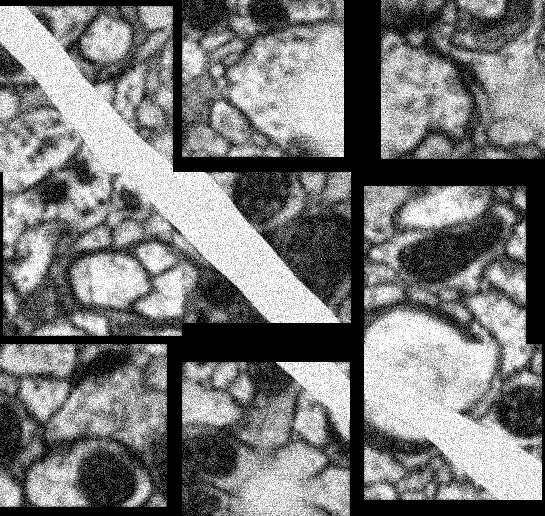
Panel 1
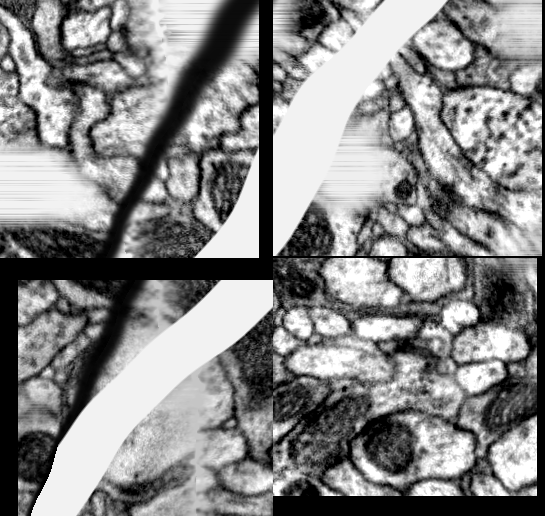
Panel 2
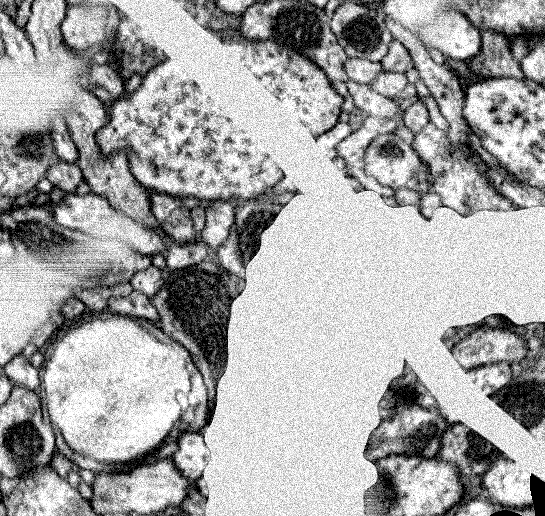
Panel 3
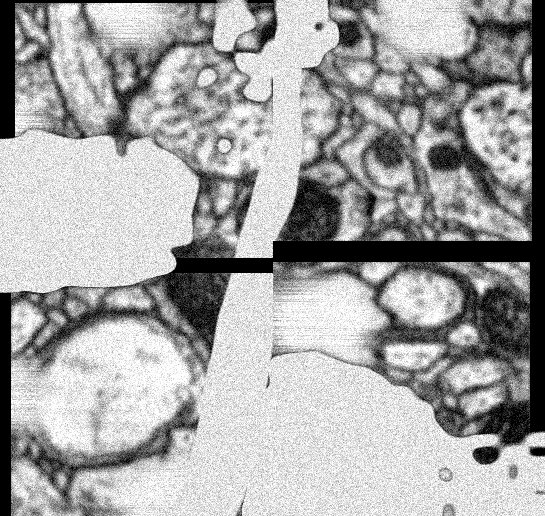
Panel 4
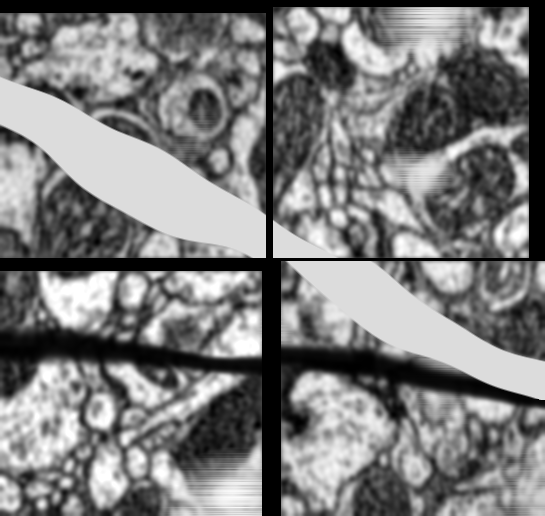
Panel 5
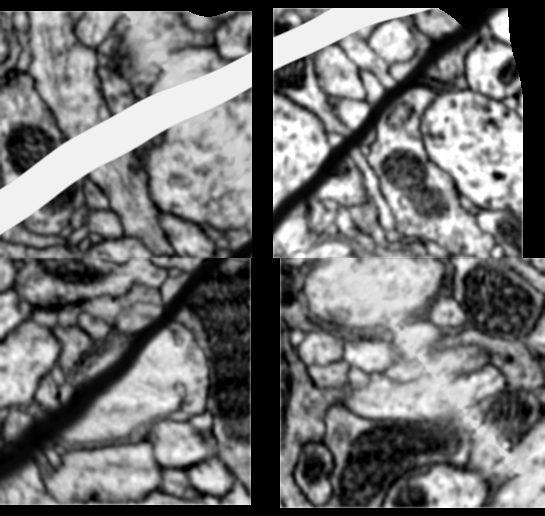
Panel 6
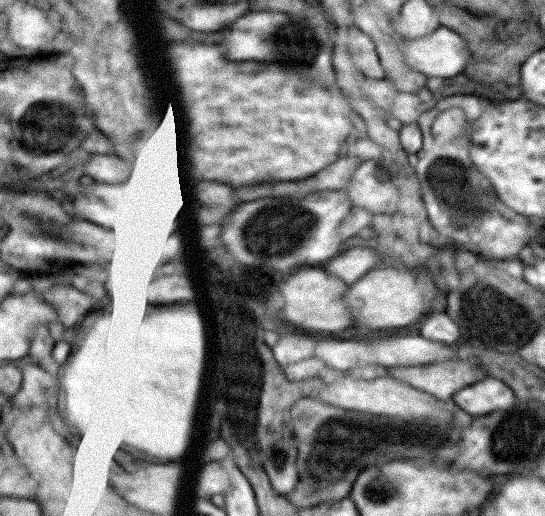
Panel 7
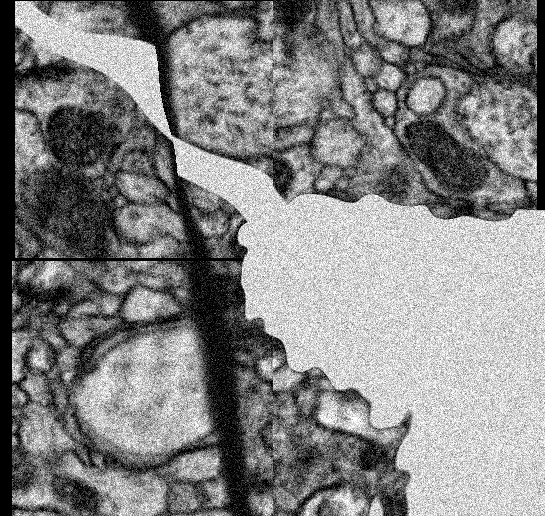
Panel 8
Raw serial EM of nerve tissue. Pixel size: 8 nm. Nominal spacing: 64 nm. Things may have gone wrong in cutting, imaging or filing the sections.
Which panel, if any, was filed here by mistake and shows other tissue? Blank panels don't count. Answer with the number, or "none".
5

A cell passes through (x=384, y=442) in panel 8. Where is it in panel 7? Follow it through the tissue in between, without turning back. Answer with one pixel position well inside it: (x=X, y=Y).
(x=385, y=397)

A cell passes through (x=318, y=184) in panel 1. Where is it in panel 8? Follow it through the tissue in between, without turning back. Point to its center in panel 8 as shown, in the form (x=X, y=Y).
(x=206, y=199)

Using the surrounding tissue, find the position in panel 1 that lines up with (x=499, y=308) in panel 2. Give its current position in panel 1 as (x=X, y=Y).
(x=50, y=317)

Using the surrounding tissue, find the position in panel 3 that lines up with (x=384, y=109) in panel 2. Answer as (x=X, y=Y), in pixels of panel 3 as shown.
(x=402, y=101)

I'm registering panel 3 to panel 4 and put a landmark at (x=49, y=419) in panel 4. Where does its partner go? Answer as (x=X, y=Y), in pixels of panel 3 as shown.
(x=63, y=420)

